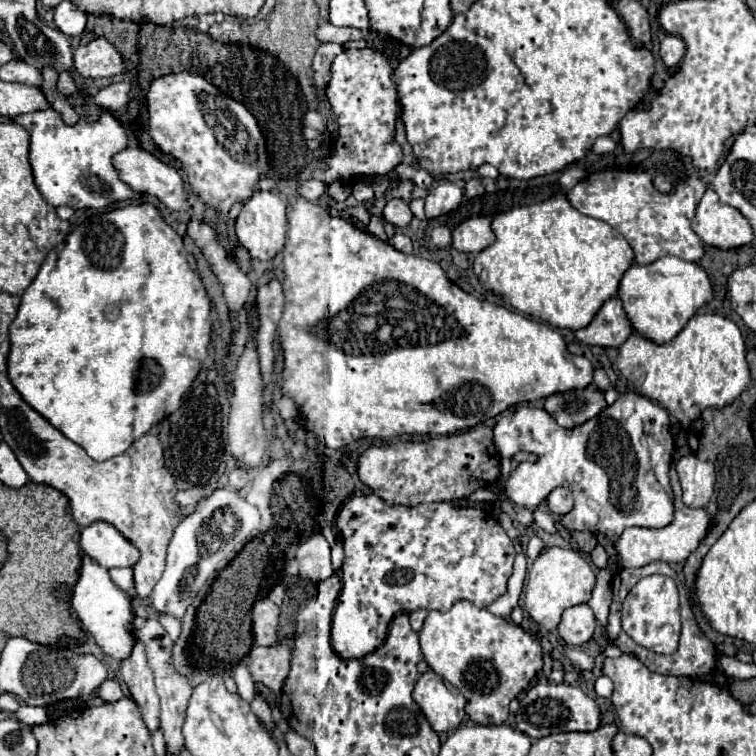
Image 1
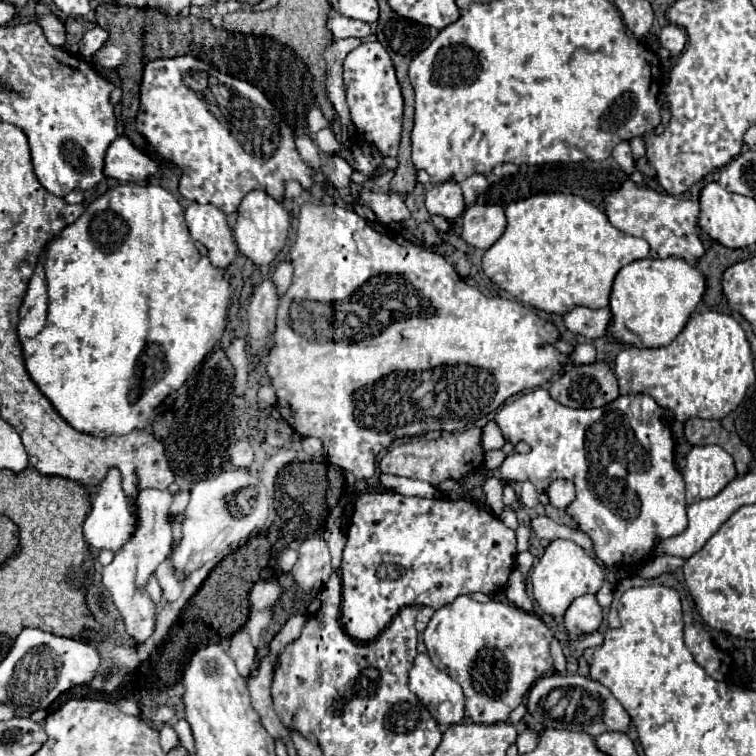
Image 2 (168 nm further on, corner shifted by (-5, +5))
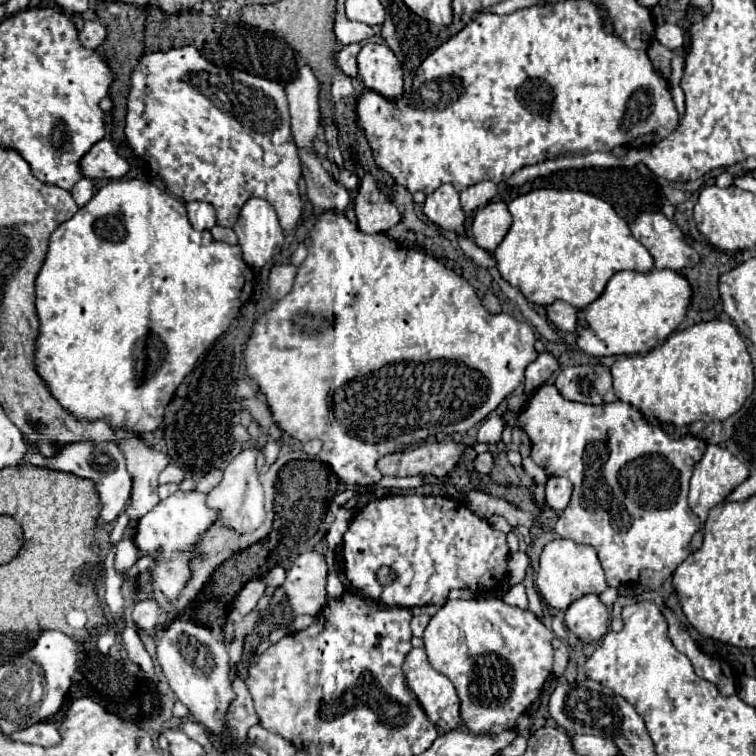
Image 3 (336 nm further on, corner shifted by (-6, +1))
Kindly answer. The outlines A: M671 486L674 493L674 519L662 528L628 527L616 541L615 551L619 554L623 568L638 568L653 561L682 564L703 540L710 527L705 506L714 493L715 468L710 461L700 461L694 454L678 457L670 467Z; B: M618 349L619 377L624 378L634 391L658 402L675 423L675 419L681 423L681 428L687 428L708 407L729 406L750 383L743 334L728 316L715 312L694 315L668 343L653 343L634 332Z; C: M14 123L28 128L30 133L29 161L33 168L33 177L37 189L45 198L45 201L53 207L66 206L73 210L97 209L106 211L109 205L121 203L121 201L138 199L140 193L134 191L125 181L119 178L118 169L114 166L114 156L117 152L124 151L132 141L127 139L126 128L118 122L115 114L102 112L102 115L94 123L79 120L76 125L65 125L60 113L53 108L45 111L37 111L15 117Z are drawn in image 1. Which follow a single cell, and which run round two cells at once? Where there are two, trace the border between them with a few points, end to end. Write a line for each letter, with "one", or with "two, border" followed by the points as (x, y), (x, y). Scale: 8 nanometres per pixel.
A: two, border (673, 465), (681, 490), (681, 499), (688, 506), (703, 508)
B: one
C: one

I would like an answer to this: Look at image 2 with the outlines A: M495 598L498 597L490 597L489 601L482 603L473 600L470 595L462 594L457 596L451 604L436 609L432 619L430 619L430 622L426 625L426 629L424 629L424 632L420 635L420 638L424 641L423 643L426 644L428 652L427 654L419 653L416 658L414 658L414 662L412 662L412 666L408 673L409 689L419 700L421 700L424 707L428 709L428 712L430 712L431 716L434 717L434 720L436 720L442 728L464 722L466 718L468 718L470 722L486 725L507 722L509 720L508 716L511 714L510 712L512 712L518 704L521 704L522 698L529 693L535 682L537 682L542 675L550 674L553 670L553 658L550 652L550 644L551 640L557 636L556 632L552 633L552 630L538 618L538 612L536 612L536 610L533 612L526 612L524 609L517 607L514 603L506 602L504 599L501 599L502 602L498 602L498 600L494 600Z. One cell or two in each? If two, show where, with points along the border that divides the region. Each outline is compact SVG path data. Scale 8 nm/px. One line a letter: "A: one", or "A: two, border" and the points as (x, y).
A: two, border (427, 652), (429, 659), (461, 687), (466, 717)

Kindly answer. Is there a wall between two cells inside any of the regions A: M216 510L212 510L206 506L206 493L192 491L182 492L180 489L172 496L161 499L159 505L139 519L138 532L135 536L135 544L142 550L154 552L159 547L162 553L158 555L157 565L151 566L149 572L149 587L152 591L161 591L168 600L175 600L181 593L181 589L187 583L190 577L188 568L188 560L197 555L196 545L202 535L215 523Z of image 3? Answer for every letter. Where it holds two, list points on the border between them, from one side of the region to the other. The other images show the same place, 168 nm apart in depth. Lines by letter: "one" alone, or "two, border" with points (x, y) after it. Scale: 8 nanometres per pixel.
A: one

